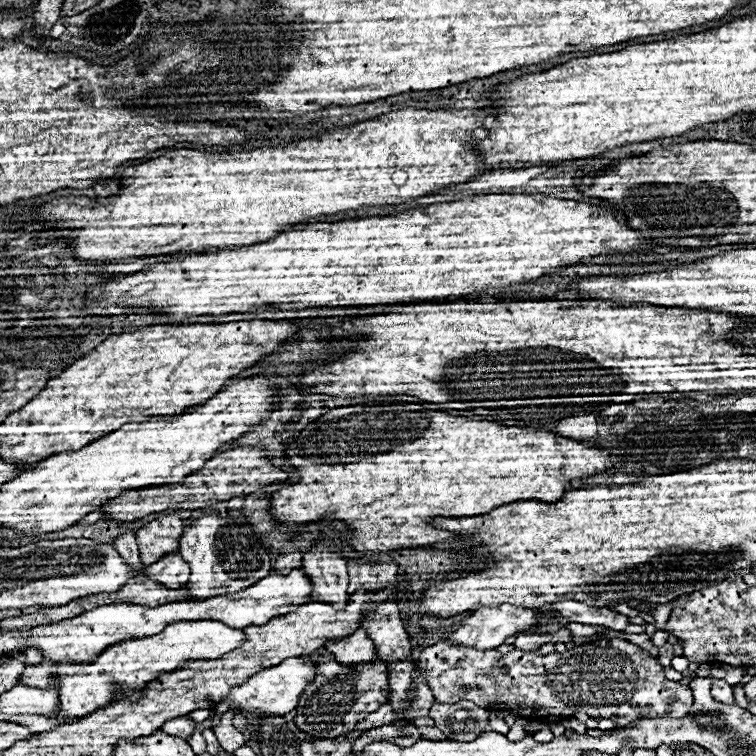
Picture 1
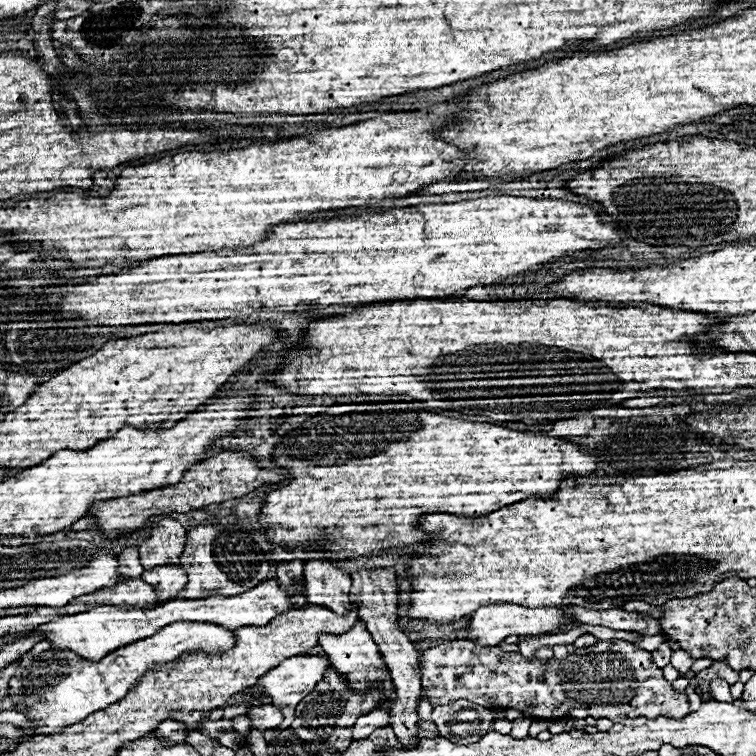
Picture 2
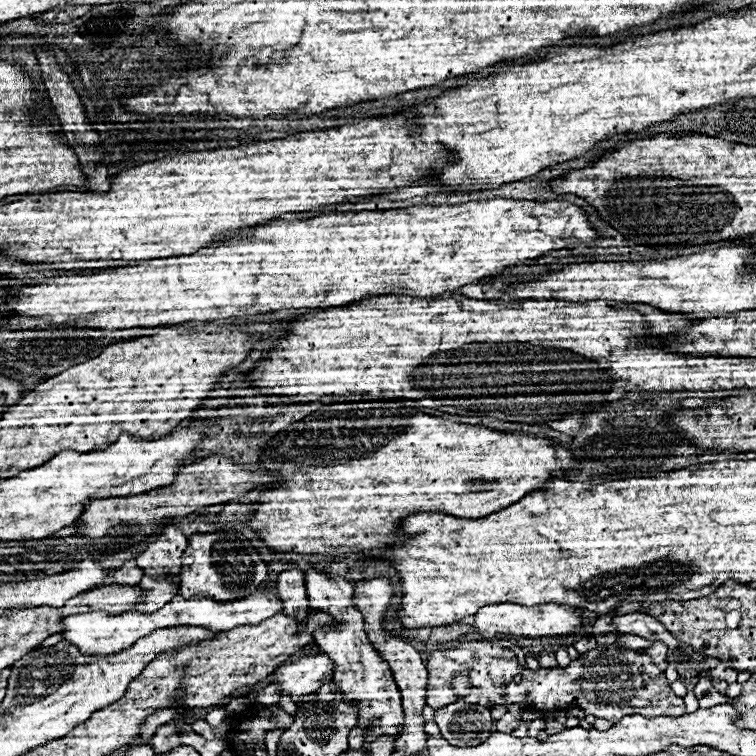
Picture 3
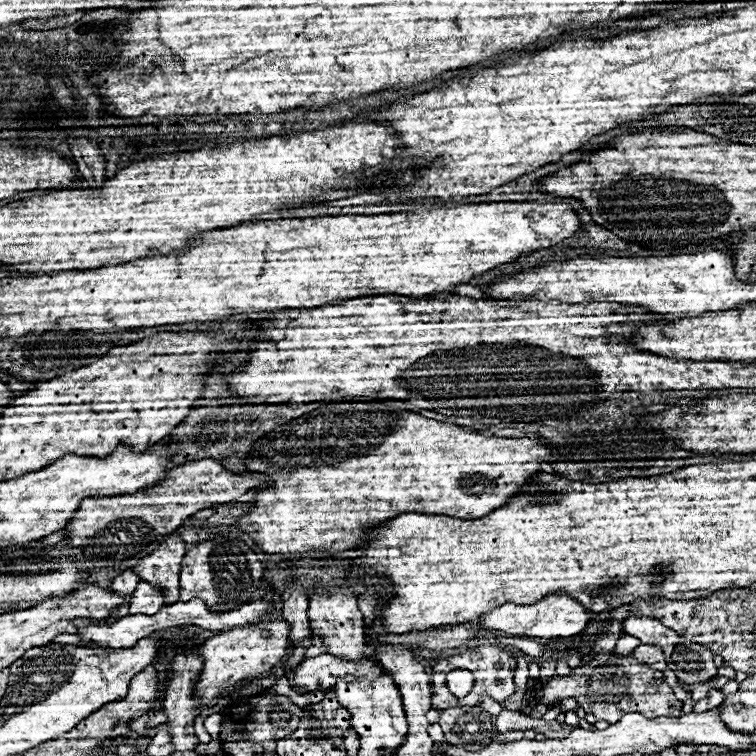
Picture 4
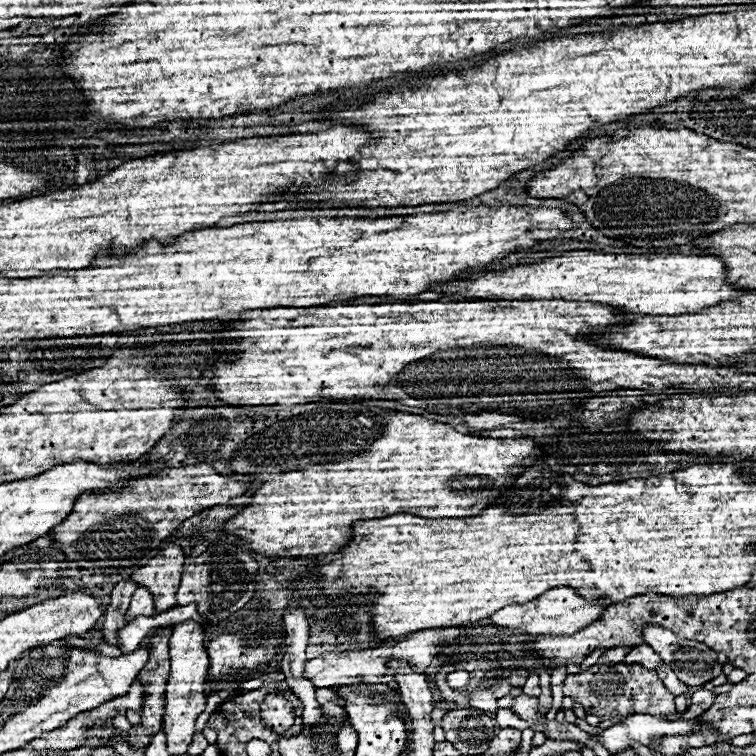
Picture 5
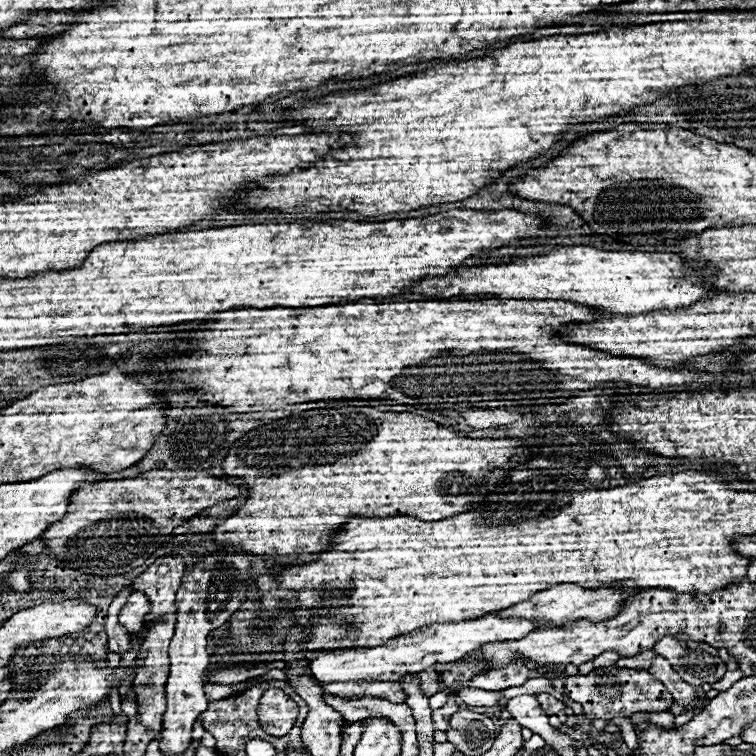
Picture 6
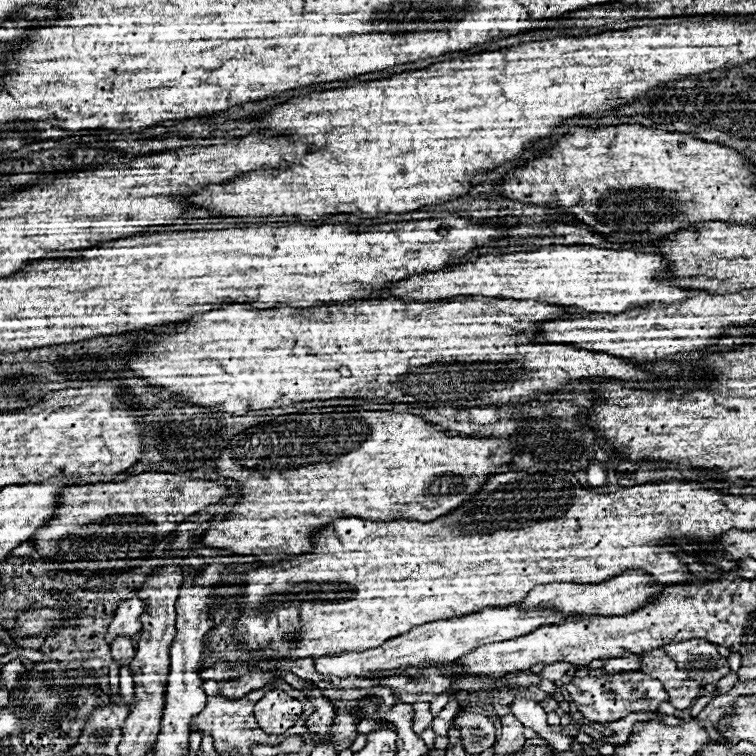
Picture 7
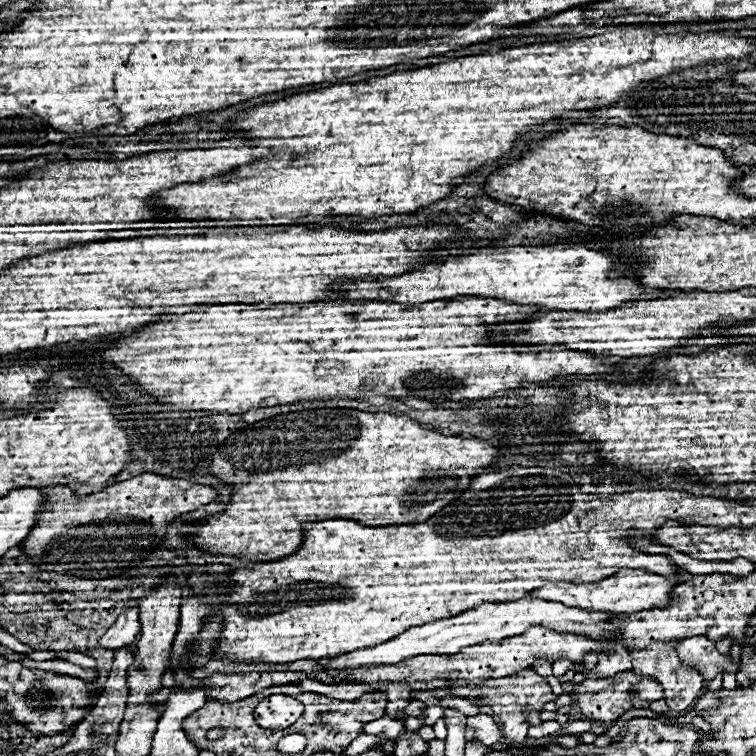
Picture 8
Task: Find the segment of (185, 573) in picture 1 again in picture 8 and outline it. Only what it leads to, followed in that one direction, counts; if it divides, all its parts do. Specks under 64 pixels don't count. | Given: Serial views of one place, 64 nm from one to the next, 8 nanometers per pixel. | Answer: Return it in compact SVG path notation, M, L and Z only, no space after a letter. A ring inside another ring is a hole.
M130 606L116 618L116 622L100 638L100 646L108 648L108 650L122 648L122 644L132 644L138 632L140 632L138 606Z

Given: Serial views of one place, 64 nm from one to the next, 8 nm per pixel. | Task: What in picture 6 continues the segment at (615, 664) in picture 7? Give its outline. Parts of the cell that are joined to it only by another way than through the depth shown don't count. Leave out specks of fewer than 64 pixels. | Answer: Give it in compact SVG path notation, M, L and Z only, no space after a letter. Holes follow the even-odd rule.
M644 650L644 652L636 654L636 656L620 658L620 660L616 662L616 666L618 666L618 668L646 668L646 670L648 670L654 658L656 658L656 656L654 656L652 650Z

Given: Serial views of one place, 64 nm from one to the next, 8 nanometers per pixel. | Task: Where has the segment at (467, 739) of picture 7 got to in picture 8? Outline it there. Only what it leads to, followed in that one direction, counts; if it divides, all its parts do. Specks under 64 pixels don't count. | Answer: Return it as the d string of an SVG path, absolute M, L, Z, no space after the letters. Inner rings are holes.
M486 714L468 716L466 718L466 728L474 728L474 740L480 742L480 744L484 744L484 746L492 746L492 744L500 742L500 738L502 738L500 728Z

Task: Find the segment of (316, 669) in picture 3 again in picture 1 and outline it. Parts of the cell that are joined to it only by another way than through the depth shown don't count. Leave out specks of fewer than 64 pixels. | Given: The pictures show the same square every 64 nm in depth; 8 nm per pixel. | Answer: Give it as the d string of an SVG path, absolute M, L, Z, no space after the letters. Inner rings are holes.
M290 658L284 660L282 664L274 666L274 668L266 668L262 672L256 672L252 678L248 678L244 684L234 686L230 690L230 694L226 698L222 698L216 704L218 712L228 712L228 710L240 710L246 714L276 714L276 716L284 716L288 712L292 712L298 706L298 698L304 690L306 684L310 684L310 680L314 678L314 666L316 662L312 660L304 660L304 658Z

